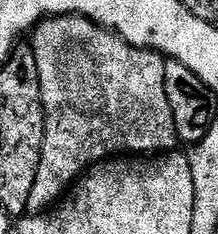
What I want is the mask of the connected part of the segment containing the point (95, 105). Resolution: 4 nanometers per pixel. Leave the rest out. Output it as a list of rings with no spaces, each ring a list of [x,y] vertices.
[[[86,16],[48,17],[42,20],[36,28],[32,29],[32,36],[31,47],[35,54],[35,62],[39,66],[41,101],[45,107],[45,137],[43,138],[43,150],[41,151],[41,161],[35,178],[35,186],[31,186],[30,213],[44,214],[50,211],[74,187],[78,177],[88,172],[90,168],[110,158],[121,158],[126,154],[165,154],[178,147],[179,141],[175,130],[175,122],[173,121],[171,102],[167,102],[167,90],[165,89],[167,83],[167,60],[160,52],[153,52],[150,48],[131,46],[122,36],[109,31],[108,28],[101,27],[100,24],[96,24],[94,20],[89,20]]]

